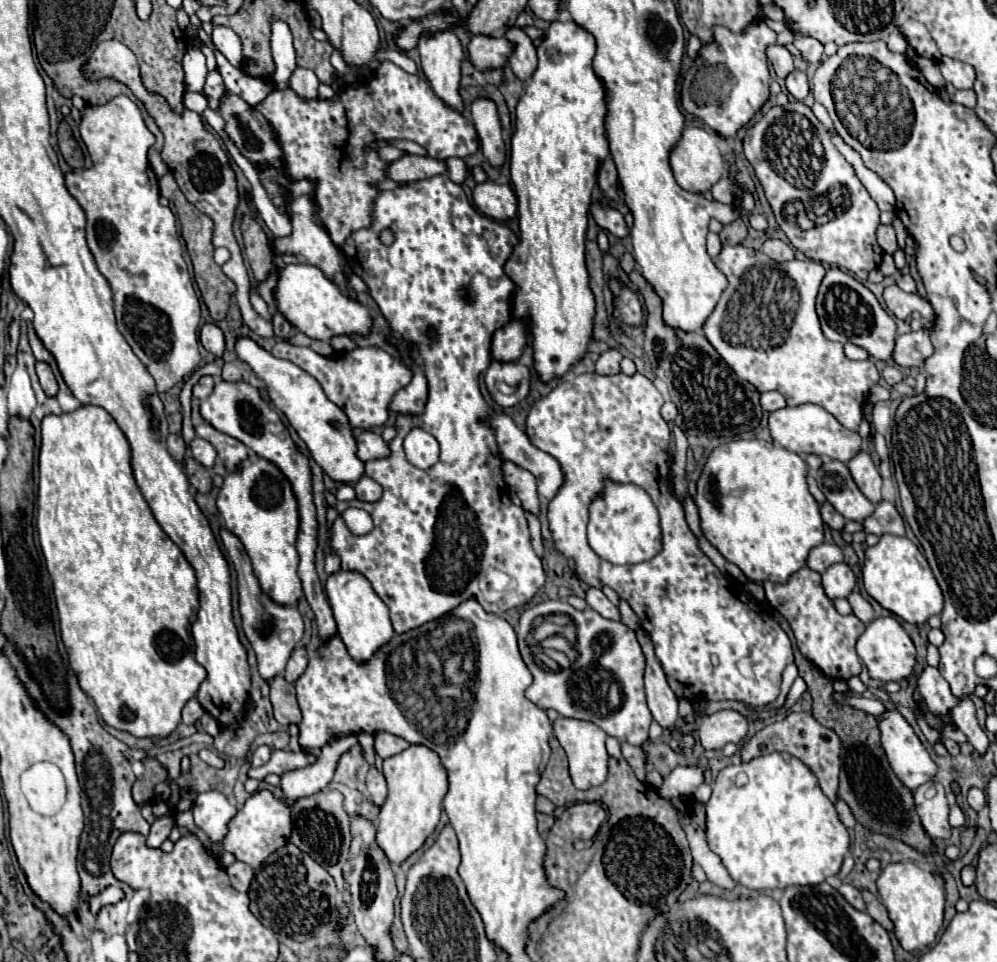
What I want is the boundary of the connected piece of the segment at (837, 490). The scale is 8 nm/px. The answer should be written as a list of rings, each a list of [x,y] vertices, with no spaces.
[[[825,461],[815,473],[817,485],[823,491],[825,499],[851,521],[861,523],[869,513],[873,513],[875,505],[859,491],[849,469],[841,461]]]

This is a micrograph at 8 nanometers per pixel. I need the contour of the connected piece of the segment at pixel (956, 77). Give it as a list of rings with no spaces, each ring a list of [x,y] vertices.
[[[941,57],[939,61],[941,73],[947,83],[951,83],[955,89],[971,89],[975,83],[975,71],[971,65],[961,63],[951,57]]]

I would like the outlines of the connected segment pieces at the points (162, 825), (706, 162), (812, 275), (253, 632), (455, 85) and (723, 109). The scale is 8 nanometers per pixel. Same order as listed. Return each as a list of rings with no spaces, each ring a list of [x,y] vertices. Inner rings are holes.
[[[171,807],[171,813],[169,815],[163,815],[163,817],[157,817],[155,823],[151,825],[151,833],[147,837],[147,845],[149,847],[159,847],[171,833],[171,829],[175,827],[175,819],[179,815],[179,809],[177,807]]]
[[[685,127],[683,129],[681,141],[677,143],[677,147],[671,153],[671,167],[673,167],[675,181],[679,183],[679,187],[689,193],[709,191],[721,179],[721,175],[727,171],[723,155],[717,145],[717,137],[701,127]]]
[[[723,245],[721,253],[713,259],[717,269],[727,277],[729,285],[723,291],[715,311],[705,323],[705,335],[717,353],[729,363],[729,367],[741,379],[749,381],[759,393],[779,391],[789,407],[815,403],[829,411],[843,427],[857,431],[863,419],[863,401],[873,385],[879,383],[879,371],[871,361],[851,361],[843,353],[843,345],[829,341],[819,325],[815,313],[815,297],[825,275],[825,269],[817,261],[785,261],[777,263],[763,251],[749,249],[745,245]]]
[[[221,529],[221,541],[233,561],[233,567],[237,571],[237,589],[239,589],[239,613],[241,613],[241,627],[243,627],[243,633],[247,637],[247,641],[251,643],[251,649],[255,651],[257,655],[257,669],[259,669],[259,675],[269,681],[273,679],[275,675],[281,675],[283,669],[285,669],[285,663],[293,651],[293,647],[299,643],[299,639],[303,637],[303,617],[301,613],[297,611],[295,605],[279,605],[275,603],[271,597],[267,597],[261,587],[259,587],[259,581],[257,577],[253,575],[253,569],[251,569],[251,561],[249,557],[245,555],[243,551],[243,545],[241,541],[229,533],[227,529]],[[285,631],[291,631],[291,639],[289,641],[283,641],[281,635]]]
[[[443,31],[443,33],[433,33],[433,35],[421,35],[421,41],[417,45],[419,55],[421,55],[421,69],[423,75],[427,79],[427,83],[431,85],[433,93],[451,109],[455,109],[457,113],[463,113],[465,103],[461,99],[459,93],[459,83],[461,83],[461,61],[465,59],[463,47],[457,39],[457,35],[453,31]]]
[[[765,21],[753,23],[745,33],[733,35],[725,27],[713,29],[715,41],[703,45],[697,61],[687,71],[681,87],[681,105],[691,115],[703,119],[723,137],[733,137],[761,109],[769,97],[767,47],[777,43],[777,35]]]

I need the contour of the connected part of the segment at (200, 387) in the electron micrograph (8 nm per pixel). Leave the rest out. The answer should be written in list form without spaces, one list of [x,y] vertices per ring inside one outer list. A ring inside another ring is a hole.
[[[205,375],[205,377],[201,377],[199,383],[193,387],[193,397],[205,399],[205,397],[209,397],[209,393],[213,391],[213,387],[215,387],[213,377],[211,377],[211,375]]]

